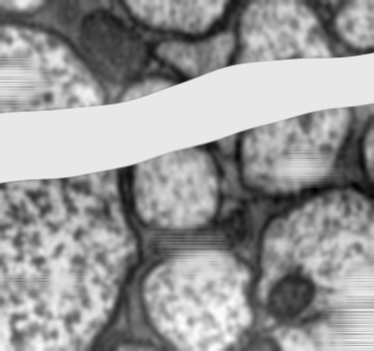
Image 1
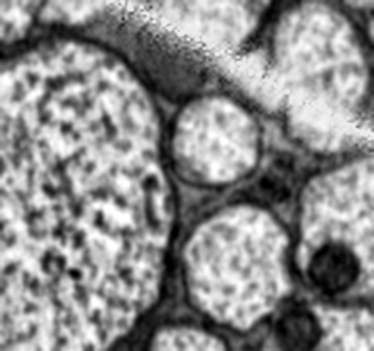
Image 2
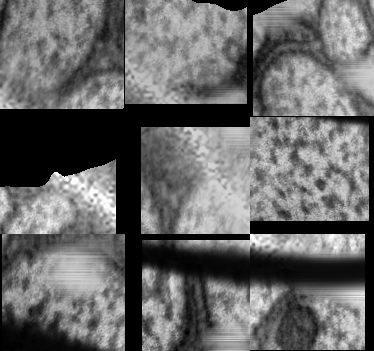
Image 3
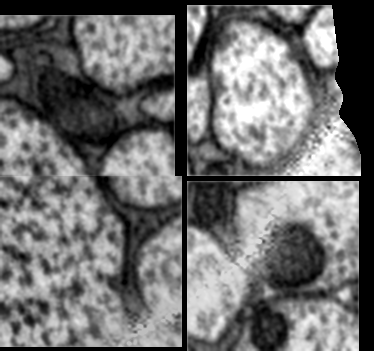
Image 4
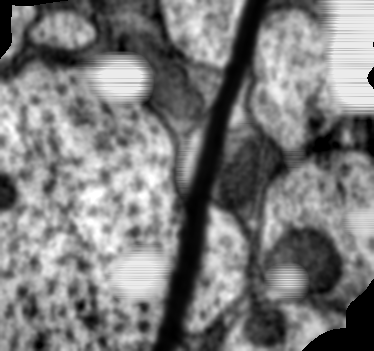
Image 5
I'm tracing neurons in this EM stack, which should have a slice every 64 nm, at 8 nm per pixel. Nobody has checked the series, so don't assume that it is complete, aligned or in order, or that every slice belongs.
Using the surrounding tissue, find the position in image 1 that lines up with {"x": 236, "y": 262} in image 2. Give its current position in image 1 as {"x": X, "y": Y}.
{"x": 198, "y": 294}

